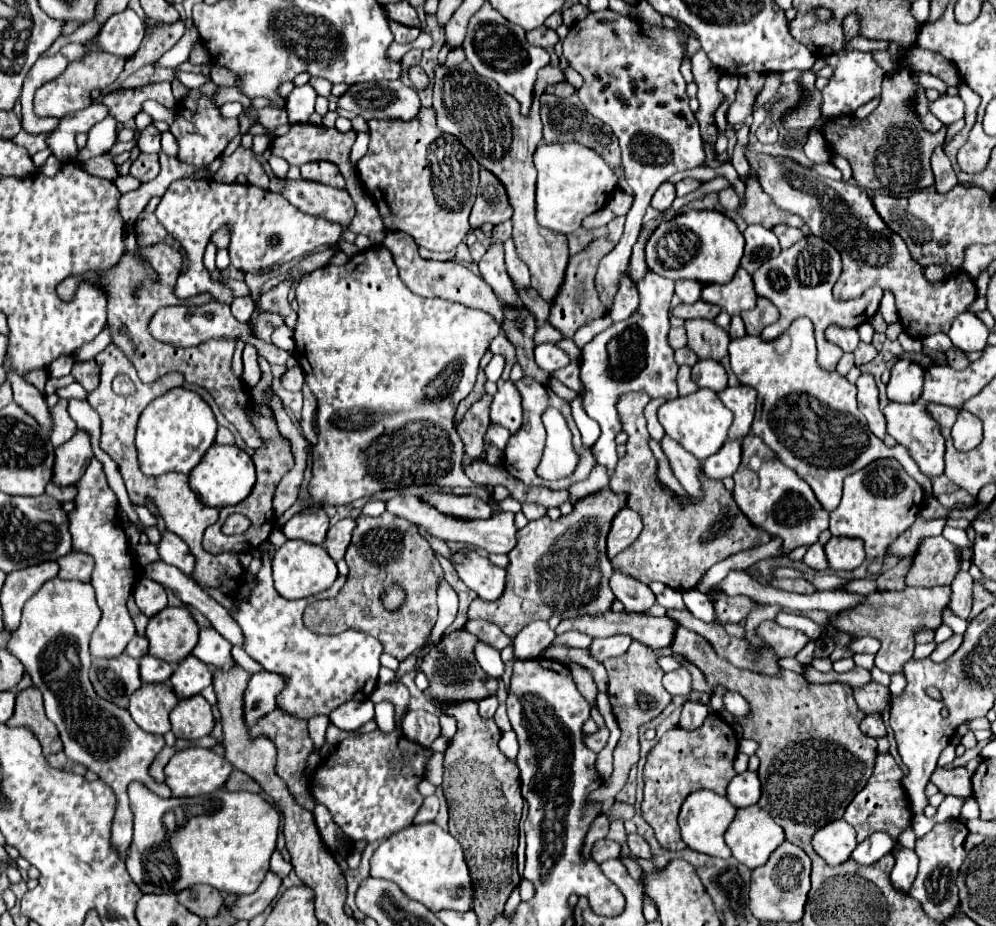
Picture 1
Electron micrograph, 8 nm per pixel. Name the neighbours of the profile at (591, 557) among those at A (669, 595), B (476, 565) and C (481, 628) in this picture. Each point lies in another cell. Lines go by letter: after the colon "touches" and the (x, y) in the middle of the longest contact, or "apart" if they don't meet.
A: apart
B: touches (501, 593)
C: touches (494, 623)

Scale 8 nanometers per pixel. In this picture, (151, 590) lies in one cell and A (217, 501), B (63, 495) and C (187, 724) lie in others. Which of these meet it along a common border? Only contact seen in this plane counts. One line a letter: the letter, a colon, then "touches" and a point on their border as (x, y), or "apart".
A: apart
B: apart
C: apart

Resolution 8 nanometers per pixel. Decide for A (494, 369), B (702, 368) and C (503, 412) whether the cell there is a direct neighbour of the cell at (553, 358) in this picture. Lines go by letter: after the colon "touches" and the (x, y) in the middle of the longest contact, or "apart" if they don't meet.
A: apart
B: apart
C: apart

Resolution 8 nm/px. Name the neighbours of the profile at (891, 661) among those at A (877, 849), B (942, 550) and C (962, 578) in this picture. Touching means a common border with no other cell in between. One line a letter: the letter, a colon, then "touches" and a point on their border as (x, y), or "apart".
A: apart
B: touches (928, 587)
C: touches (950, 596)

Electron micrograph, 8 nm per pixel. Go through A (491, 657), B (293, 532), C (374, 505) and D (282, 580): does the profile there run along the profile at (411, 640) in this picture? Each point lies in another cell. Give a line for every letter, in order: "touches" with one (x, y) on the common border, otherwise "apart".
A: apart
B: touches (325, 535)
C: touches (374, 516)
D: touches (328, 554)

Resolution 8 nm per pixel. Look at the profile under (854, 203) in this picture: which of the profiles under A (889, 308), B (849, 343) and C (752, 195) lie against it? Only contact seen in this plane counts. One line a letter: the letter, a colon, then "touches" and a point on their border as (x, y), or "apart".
A: touches (894, 302)
B: apart
C: touches (775, 202)

